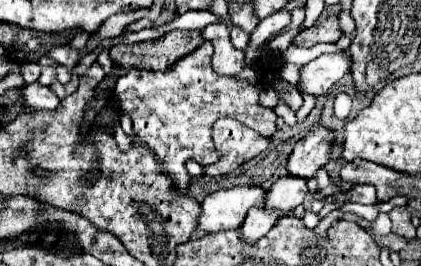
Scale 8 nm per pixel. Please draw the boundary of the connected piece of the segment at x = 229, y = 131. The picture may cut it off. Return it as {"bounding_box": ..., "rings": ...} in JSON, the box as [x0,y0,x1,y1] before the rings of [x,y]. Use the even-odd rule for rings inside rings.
{"bounding_box":[204,118,272,178],"rings":[[[220,118],[214,124],[212,138],[220,152],[220,162],[204,166],[204,176],[210,178],[218,178],[234,172],[244,162],[262,154],[272,142],[270,138],[256,134],[254,130],[232,118]]]}

